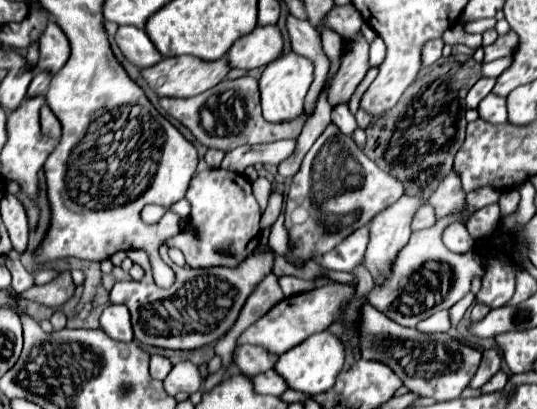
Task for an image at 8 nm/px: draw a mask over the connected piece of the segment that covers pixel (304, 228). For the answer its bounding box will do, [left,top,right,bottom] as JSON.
[284,125,404,263]

